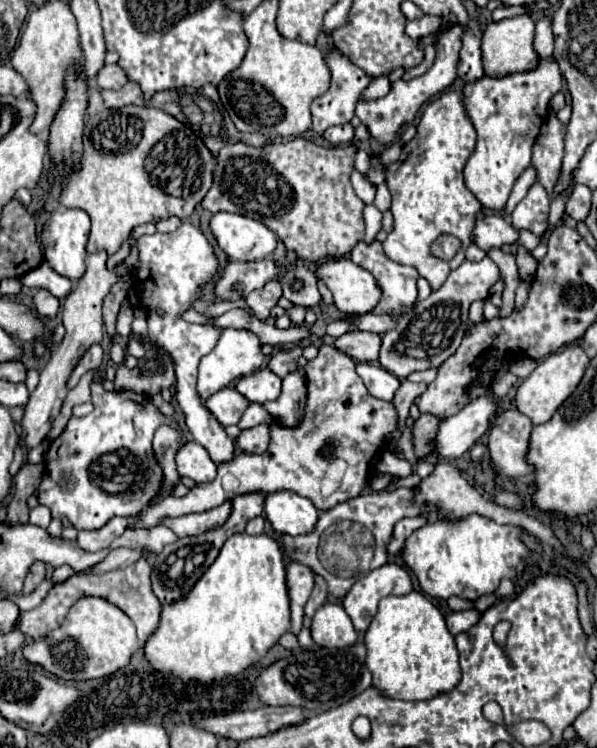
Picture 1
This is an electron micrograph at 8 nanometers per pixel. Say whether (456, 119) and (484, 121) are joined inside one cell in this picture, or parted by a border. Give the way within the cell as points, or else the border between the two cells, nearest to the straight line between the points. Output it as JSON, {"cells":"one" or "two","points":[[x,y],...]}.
{"cells":"two","points":[[462,91],[467,115],[475,126],[477,136],[475,151],[469,157],[464,168],[465,185],[480,201]]}

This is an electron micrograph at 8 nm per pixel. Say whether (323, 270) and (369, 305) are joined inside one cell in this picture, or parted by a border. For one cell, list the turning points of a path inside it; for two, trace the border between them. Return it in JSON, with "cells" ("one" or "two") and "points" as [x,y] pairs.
{"cells":"one","points":[[344,280]]}

